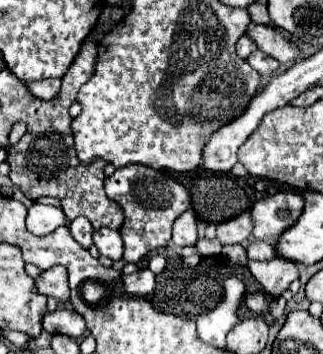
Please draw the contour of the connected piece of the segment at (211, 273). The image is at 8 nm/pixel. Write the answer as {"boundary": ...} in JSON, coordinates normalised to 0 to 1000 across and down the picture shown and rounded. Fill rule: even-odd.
{"boundary":[[[505,703],[505,720],[517,726],[517,754],[505,771],[486,777],[486,811],[467,828],[461,850],[486,879],[536,884],[536,890],[573,895],[573,901],[604,901],[604,895],[666,873],[678,862],[678,850],[690,845],[697,788],[709,788],[715,777],[728,777],[740,766],[740,754],[728,754],[690,720],[628,726],[610,754],[573,754],[560,726],[529,703]]]}

